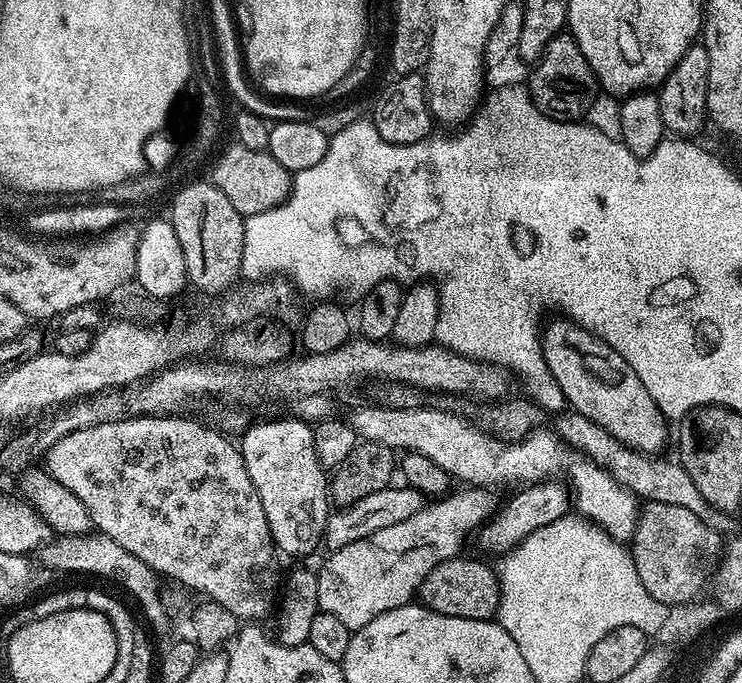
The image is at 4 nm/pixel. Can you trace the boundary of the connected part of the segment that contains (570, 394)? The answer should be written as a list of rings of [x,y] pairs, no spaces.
[[[556,318],[543,325],[540,332],[540,353],[546,366],[562,390],[567,407],[571,411],[598,422],[602,430],[614,434],[618,442],[629,444],[639,452],[656,454],[668,440],[669,421],[658,410],[654,398],[642,386],[642,378],[630,370],[628,363],[606,342],[602,342],[585,328],[579,328],[573,320]]]

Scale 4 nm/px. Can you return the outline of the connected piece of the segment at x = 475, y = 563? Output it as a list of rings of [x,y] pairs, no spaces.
[[[464,559],[447,560],[434,566],[422,582],[419,603],[431,612],[446,614],[450,618],[493,619],[500,605],[500,580],[496,577],[496,568],[480,560]]]

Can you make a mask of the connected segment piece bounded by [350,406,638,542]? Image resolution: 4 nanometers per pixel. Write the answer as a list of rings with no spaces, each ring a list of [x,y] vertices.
[[[375,406],[376,408],[356,408],[350,416],[350,423],[357,437],[361,441],[378,442],[382,446],[404,452],[417,452],[426,454],[430,462],[442,466],[448,475],[455,478],[461,485],[487,488],[496,484],[516,484],[512,486],[527,486],[539,484],[542,480],[551,480],[559,477],[560,471],[568,471],[567,483],[570,485],[570,496],[574,501],[574,508],[579,515],[589,519],[604,531],[609,532],[614,539],[621,542],[631,541],[636,529],[638,515],[638,498],[629,488],[623,488],[612,475],[604,468],[599,468],[593,460],[576,452],[571,446],[565,444],[555,431],[537,427],[528,433],[522,440],[501,440],[491,432],[480,427],[479,423],[467,420],[456,412],[443,412],[440,408],[420,408],[409,406],[406,408],[390,408]]]

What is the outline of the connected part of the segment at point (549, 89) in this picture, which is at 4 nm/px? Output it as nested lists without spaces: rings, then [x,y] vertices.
[[[565,30],[558,33],[546,46],[546,50],[535,61],[532,77],[526,80],[526,87],[532,93],[532,100],[546,114],[555,120],[580,122],[592,108],[596,100],[598,85],[594,70],[590,70],[590,62],[586,62],[586,54],[572,37],[572,33]]]

